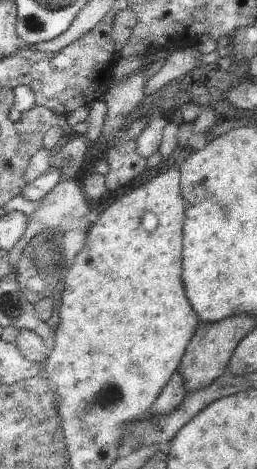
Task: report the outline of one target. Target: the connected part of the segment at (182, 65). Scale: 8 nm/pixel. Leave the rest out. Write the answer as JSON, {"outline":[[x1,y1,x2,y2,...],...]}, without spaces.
{"outline":[[188,47,184,50,176,50,170,53,164,66,162,66,154,76,147,80,145,95,156,93,166,84,172,82,172,80,185,76,193,69,204,65,197,59,199,55,200,52,196,47]]}

